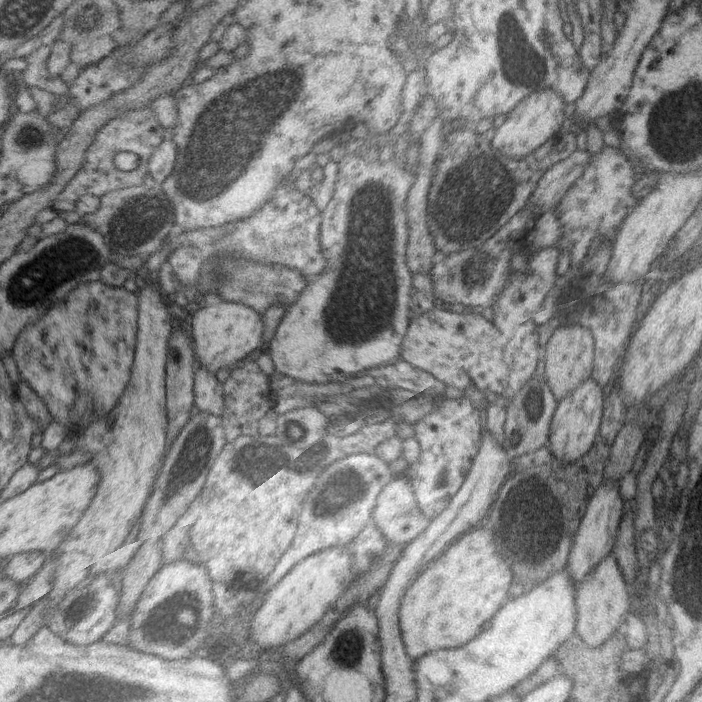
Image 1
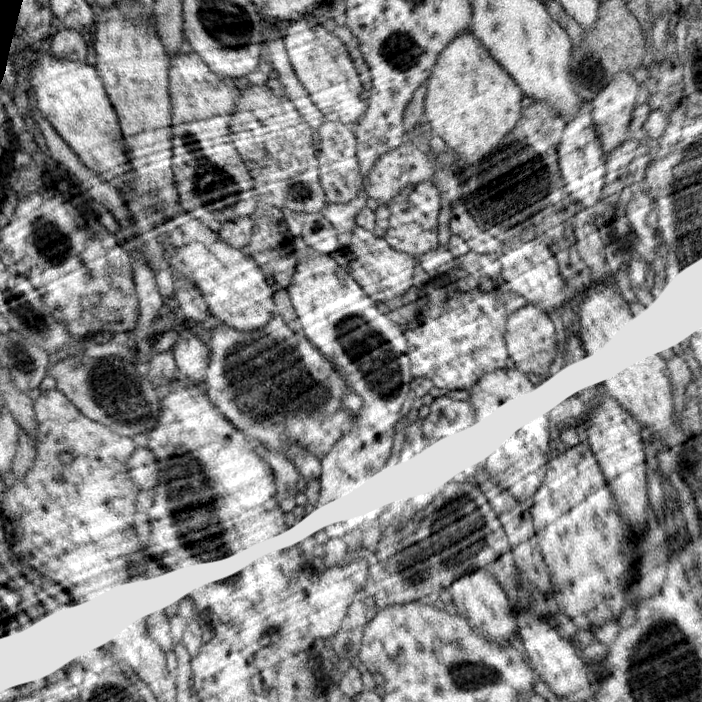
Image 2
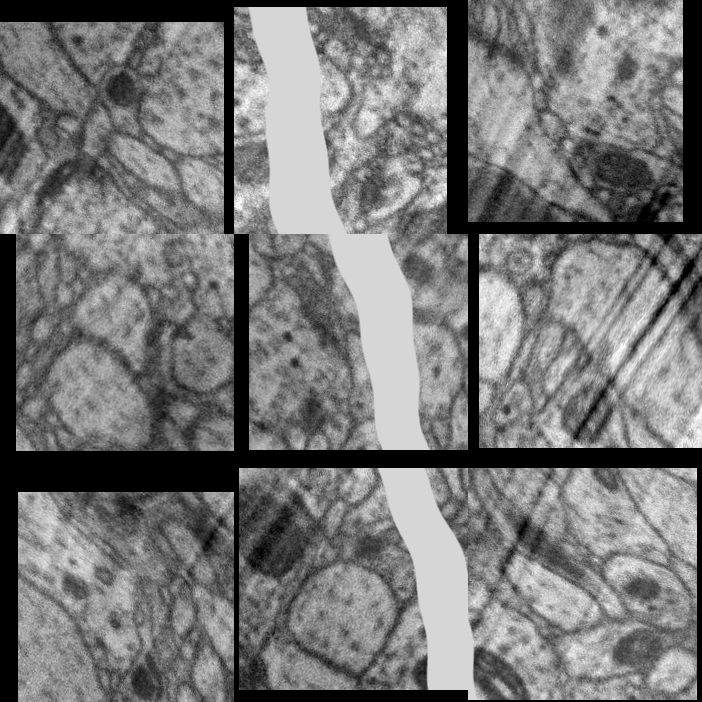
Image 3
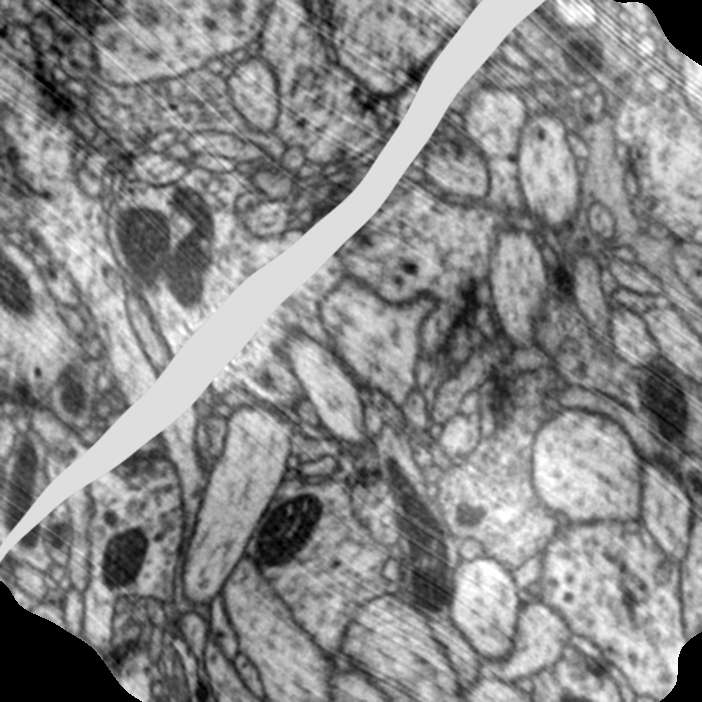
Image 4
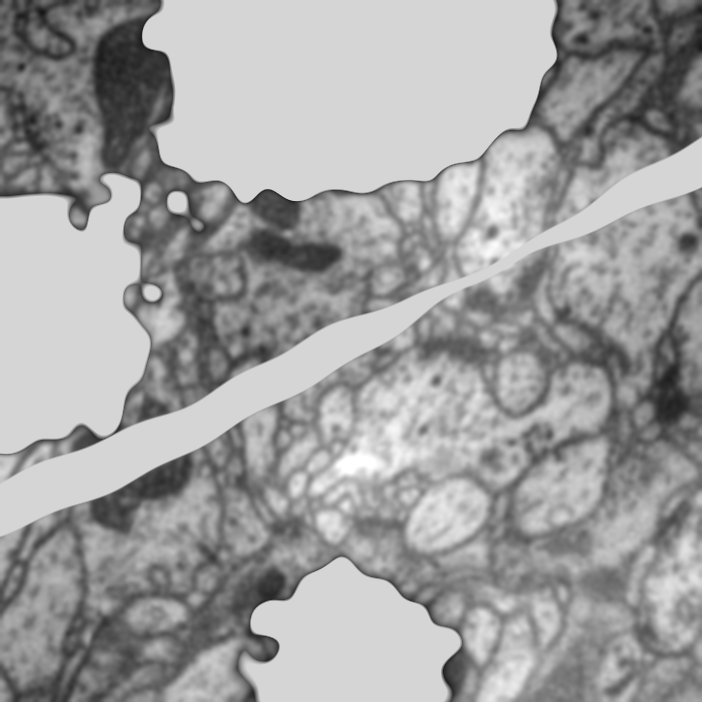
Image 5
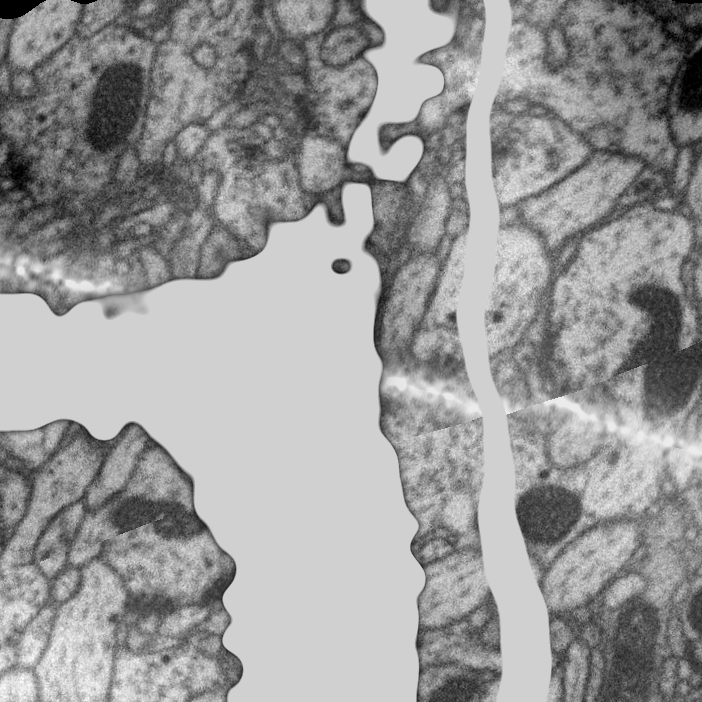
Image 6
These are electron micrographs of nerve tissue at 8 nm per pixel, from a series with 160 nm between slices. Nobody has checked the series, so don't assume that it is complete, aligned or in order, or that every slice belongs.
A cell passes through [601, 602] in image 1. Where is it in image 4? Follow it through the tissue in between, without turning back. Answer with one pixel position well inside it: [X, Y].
[679, 342]

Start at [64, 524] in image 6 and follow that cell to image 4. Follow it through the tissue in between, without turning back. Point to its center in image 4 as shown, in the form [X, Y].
[221, 629]

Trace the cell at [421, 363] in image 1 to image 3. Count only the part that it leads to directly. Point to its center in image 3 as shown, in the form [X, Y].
[298, 376]

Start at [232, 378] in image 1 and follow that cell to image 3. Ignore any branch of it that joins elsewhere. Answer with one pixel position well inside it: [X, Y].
[547, 346]

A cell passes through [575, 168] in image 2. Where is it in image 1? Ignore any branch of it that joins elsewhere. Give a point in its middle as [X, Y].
[595, 536]

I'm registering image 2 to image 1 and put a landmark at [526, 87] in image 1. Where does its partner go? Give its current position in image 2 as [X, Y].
[472, 658]

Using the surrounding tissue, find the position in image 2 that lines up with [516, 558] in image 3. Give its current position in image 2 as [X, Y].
[334, 97]

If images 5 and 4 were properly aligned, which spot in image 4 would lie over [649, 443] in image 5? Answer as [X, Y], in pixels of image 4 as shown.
[580, 126]

